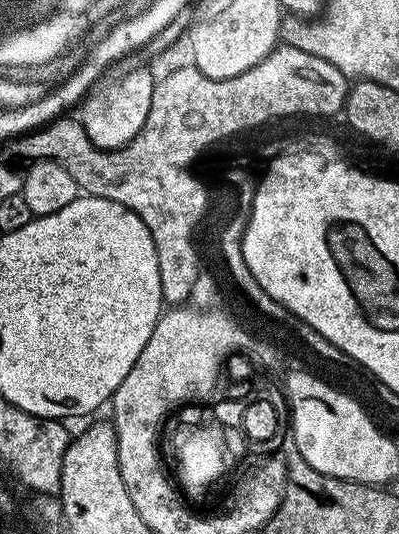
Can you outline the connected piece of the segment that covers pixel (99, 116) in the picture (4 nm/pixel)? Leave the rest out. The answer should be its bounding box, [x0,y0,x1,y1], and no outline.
[78,66,156,148]

